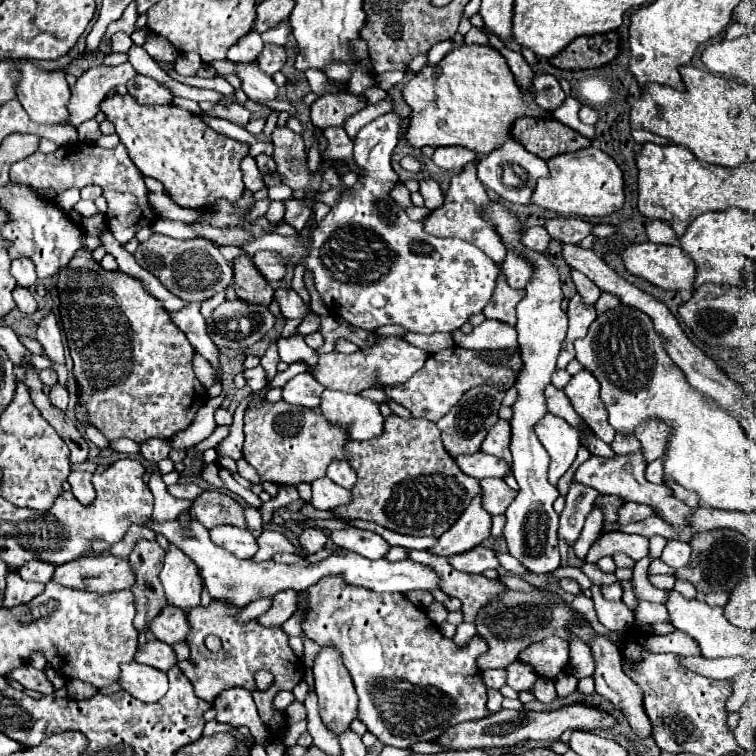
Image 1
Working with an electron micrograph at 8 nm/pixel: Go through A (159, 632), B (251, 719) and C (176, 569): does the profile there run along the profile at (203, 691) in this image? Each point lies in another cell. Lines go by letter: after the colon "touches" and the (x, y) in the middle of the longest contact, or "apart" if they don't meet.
A: touches (188, 626)
B: touches (253, 702)
C: touches (193, 606)

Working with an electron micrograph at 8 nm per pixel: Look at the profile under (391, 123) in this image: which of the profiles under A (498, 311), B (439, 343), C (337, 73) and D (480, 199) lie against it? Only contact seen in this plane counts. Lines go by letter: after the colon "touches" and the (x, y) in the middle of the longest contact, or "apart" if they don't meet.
A: touches (492, 292)
B: touches (429, 334)
C: apart
D: touches (461, 240)

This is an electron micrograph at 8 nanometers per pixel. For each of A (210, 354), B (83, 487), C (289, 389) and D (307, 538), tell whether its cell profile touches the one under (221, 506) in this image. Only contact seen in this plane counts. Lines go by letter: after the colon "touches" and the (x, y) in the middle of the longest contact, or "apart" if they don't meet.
A: apart
B: apart
C: apart
D: apart

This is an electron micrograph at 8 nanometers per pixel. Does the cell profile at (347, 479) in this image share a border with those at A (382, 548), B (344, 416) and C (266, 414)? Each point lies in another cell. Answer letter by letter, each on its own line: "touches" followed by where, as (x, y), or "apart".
A: apart
B: apart
C: touches (331, 461)

